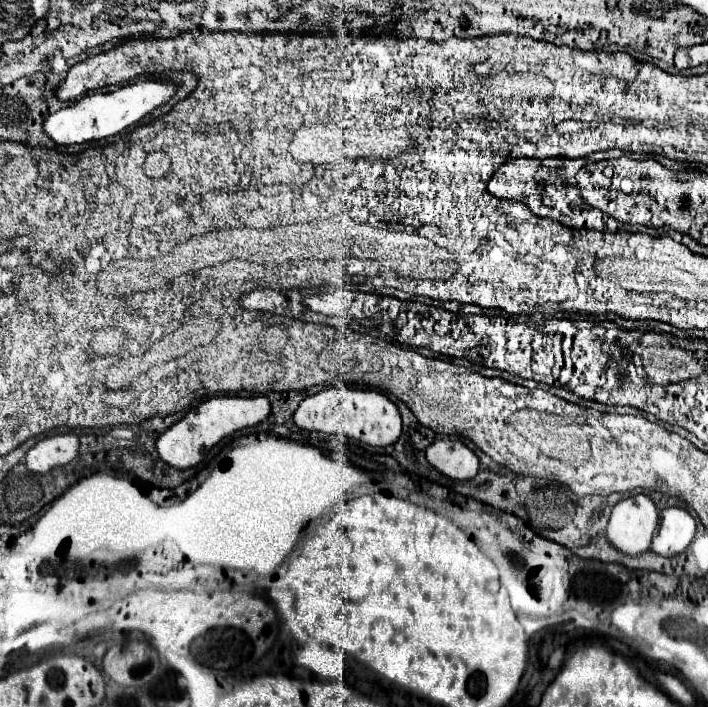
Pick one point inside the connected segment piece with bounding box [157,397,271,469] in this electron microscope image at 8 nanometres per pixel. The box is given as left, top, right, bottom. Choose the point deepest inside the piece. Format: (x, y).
(183, 445)

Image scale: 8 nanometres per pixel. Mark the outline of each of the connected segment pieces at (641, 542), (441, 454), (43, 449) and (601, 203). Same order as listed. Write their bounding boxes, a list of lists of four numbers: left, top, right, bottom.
[[607,495,659,555],[427,439,479,481],[25,433,79,473],[577,157,677,231]]

